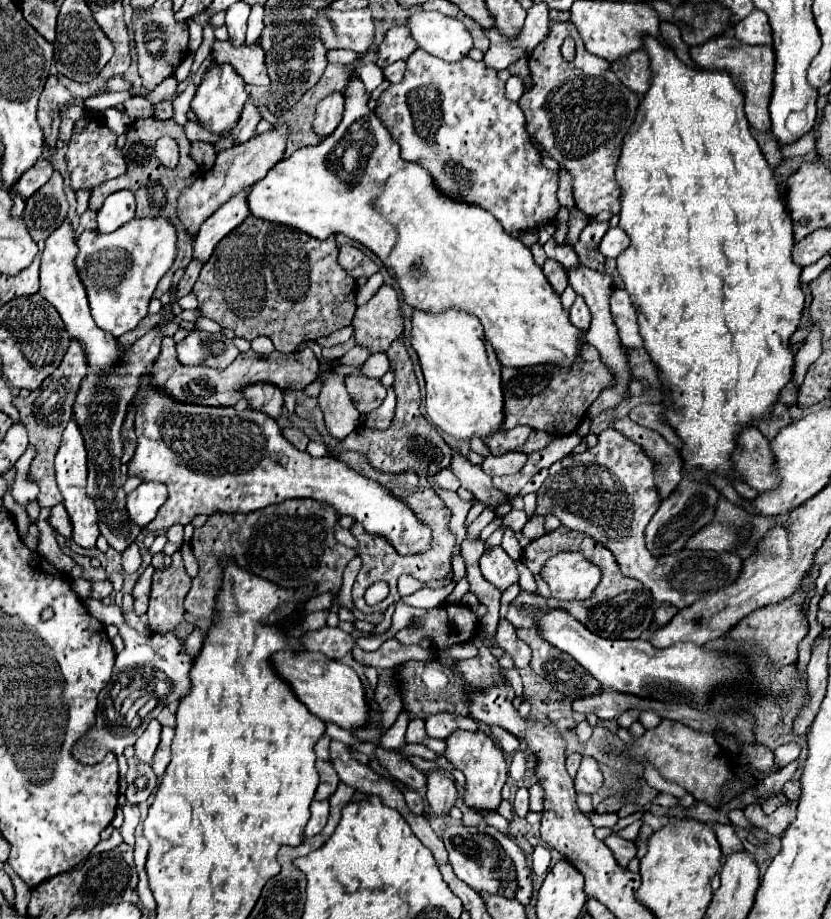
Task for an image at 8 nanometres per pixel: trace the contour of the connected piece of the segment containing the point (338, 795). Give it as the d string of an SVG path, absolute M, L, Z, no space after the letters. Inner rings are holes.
M339 784L337 790L335 790L335 794L329 798L331 809L331 818L329 818L329 822L333 822L333 826L337 824L337 820L339 820L339 816L341 816L341 810L343 810L343 806L351 800L353 792L355 792L355 790L353 790L351 786Z

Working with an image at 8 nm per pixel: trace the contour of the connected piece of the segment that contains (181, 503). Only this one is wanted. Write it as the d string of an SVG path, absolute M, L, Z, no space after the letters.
M149 376L141 382L135 404L137 450L129 462L129 476L163 482L169 490L167 502L147 524L149 532L165 532L173 524L185 526L199 514L247 514L285 500L311 498L355 518L369 534L389 538L401 554L429 548L429 526L421 524L401 500L333 456L311 458L307 452L299 452L281 436L279 424L263 412L177 404L163 392L153 392Z

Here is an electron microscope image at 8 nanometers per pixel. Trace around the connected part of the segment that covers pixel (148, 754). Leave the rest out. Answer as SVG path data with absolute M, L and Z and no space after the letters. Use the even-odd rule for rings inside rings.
M151 720L149 726L147 726L147 730L137 738L137 742L133 746L135 748L135 756L139 760L151 764L153 754L155 754L157 746L159 746L159 734L161 734L161 724L157 720Z

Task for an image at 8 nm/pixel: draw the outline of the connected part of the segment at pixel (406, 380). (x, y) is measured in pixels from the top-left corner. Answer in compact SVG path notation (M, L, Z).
M401 338L391 344L387 358L389 358L389 368L395 370L393 390L397 392L397 408L395 408L395 418L393 418L391 426L385 432L375 432L375 430L367 430L365 426L357 426L349 434L347 440L339 442L331 450L331 454L337 456L337 454L343 454L345 450L357 450L357 452L365 454L371 462L371 466L375 466L381 472L395 474L395 472L413 470L421 478L433 476L439 470L449 468L449 446L419 412L419 400L421 400L419 386L417 386L417 378L413 374L413 364L409 360L409 354L407 354Z

